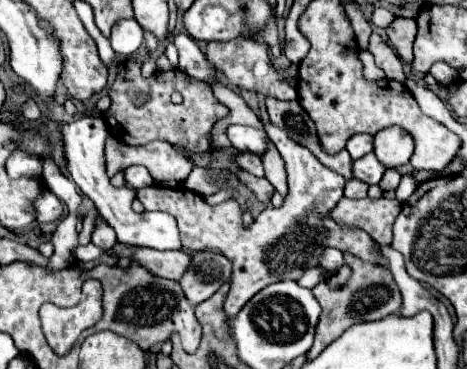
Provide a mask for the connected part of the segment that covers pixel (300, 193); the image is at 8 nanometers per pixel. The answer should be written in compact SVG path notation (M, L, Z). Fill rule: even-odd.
M272 121L262 125L286 163L288 195L280 209L268 207L248 229L242 225L238 203L232 199L212 207L198 193L192 193L184 187L168 189L160 185L144 187L136 193L146 211L166 211L176 219L184 249L218 249L232 263L232 287L224 303L224 311L228 317L236 317L240 309L266 285L288 277L296 281L304 269L318 267L316 259L320 257L320 247L336 247L340 251L350 251L352 255L368 263L384 267L388 265L388 259L382 255L380 249L376 249L376 243L370 235L364 235L364 231L340 227L330 219L330 211L340 201L346 179L324 167L306 147L292 141L288 133ZM318 213L324 213L326 219L318 219Z

